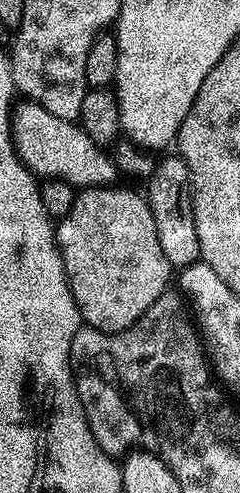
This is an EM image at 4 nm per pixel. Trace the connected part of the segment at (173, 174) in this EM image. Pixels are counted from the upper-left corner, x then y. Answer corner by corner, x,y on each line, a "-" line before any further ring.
172,153
164,159
158,158
155,173
147,180
147,202
155,217
155,229
159,233
159,245
163,245
163,257
167,257
170,268
180,269
198,262
201,257
199,233
195,227
193,208
193,186
189,183
189,170
180,154

